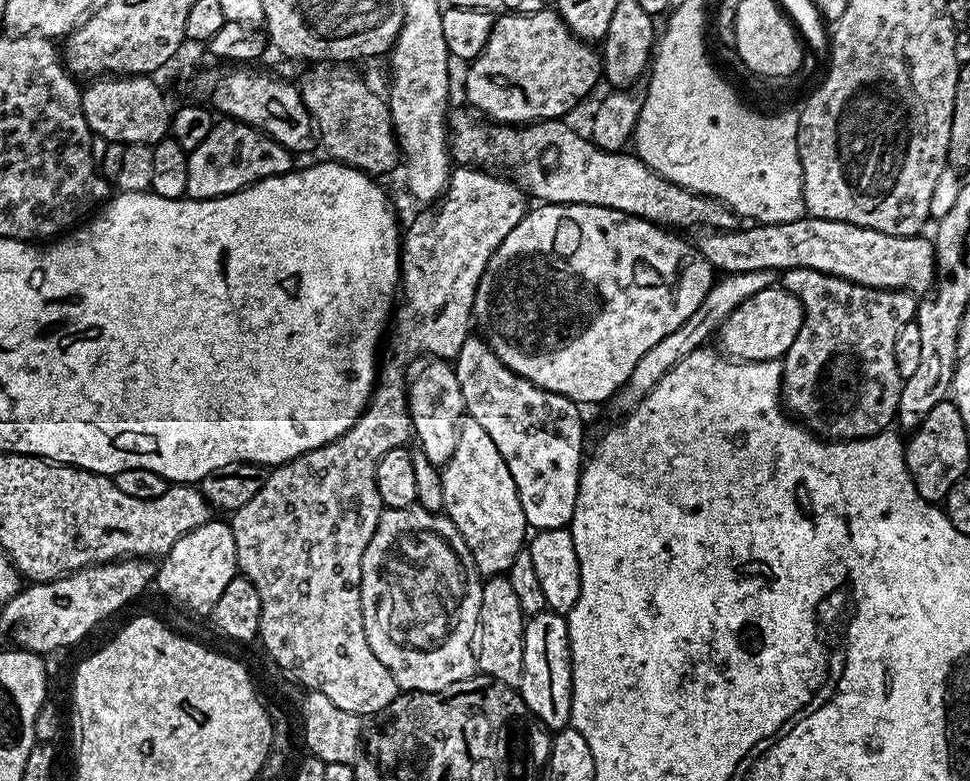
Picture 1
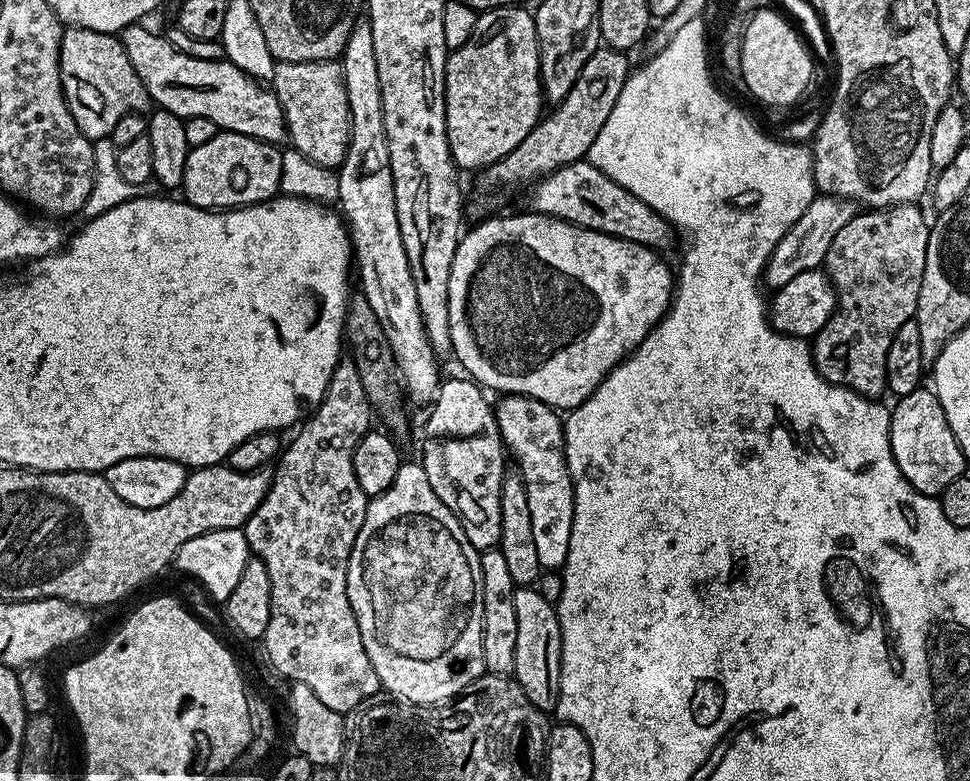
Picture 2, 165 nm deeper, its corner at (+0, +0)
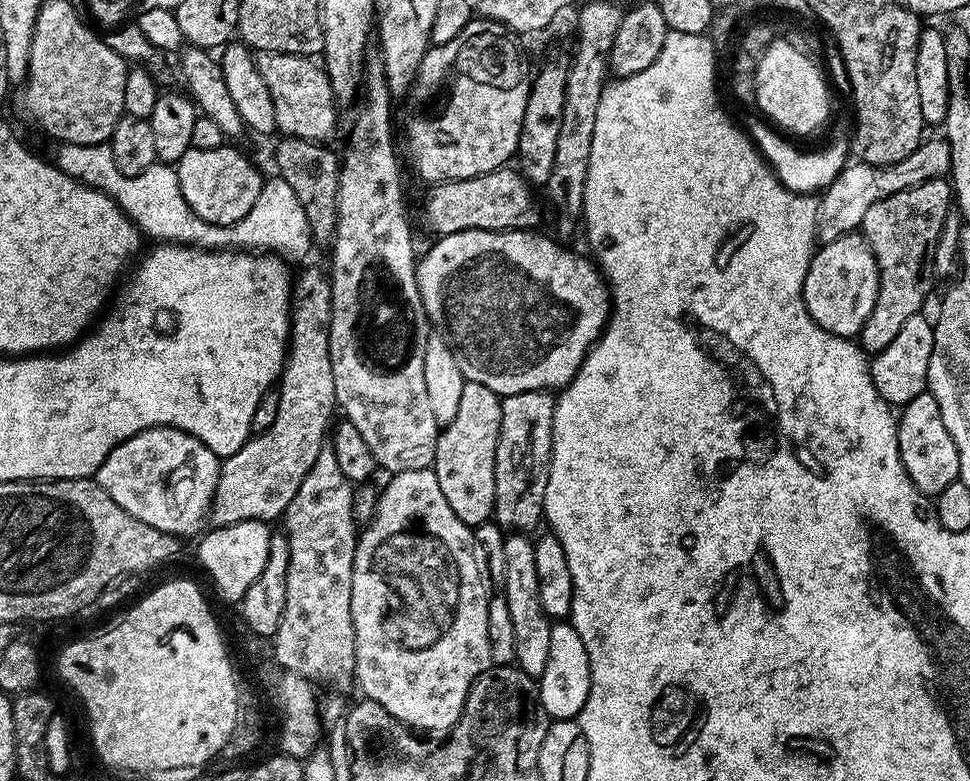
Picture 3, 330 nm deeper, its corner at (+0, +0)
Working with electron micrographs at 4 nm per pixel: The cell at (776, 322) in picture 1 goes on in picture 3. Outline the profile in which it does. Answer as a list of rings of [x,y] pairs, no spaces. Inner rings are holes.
[[[859,231],[834,238],[829,244],[820,244],[812,253],[804,279],[804,301],[810,318],[814,318],[822,330],[835,336],[859,337],[866,318],[870,318],[874,310],[879,289],[878,262]]]

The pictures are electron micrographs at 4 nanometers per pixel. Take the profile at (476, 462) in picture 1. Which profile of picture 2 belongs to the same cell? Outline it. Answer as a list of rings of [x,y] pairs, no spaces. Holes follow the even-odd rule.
[[[463,378],[464,380],[448,380],[445,379],[441,383],[440,391],[436,395],[434,403],[431,405],[432,413],[428,416],[428,421],[424,424],[424,457],[422,457],[422,463],[426,470],[426,478],[430,482],[430,486],[434,486],[434,494],[438,494],[438,498],[442,498],[442,502],[449,510],[455,514],[460,520],[462,530],[466,530],[466,538],[470,538],[470,542],[478,550],[486,548],[495,548],[499,545],[500,535],[502,534],[502,502],[500,501],[500,495],[502,494],[502,482],[506,475],[506,467],[504,468],[504,456],[506,460],[506,449],[504,446],[504,440],[500,436],[498,430],[498,422],[496,421],[496,409],[493,401],[487,400],[485,389],[481,385],[477,384],[475,380],[471,378]]]

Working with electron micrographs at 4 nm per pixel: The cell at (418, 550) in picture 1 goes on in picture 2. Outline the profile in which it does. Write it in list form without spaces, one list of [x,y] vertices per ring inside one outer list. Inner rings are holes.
[[[401,463],[398,478],[381,496],[369,499],[366,518],[362,522],[362,530],[358,530],[358,538],[352,547],[348,563],[348,597],[350,606],[356,615],[358,630],[362,634],[362,646],[366,646],[366,654],[370,658],[370,666],[374,666],[374,674],[378,674],[380,687],[391,699],[405,704],[427,704],[440,706],[460,695],[469,684],[485,675],[484,659],[482,658],[482,566],[480,552],[466,538],[466,530],[462,530],[460,520],[446,505],[438,494],[434,494],[434,486],[426,478],[423,463]]]

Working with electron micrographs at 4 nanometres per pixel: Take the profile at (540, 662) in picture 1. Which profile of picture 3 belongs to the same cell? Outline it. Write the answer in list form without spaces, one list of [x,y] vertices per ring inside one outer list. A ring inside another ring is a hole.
[[[505,535],[506,570],[502,577],[502,595],[506,598],[506,606],[510,606],[510,618],[514,622],[515,663],[528,676],[539,678],[542,670],[546,670],[546,657],[550,654],[550,630],[553,621],[542,610],[542,598],[538,598],[538,570],[534,567],[535,549],[531,535]]]

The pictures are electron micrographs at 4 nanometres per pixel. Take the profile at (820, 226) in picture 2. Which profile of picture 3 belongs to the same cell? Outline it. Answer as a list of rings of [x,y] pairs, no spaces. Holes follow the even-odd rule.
[[[944,138],[925,139],[913,154],[886,167],[859,162],[849,163],[821,193],[816,223],[817,241],[820,244],[829,244],[834,242],[834,238],[842,238],[848,232],[857,231],[862,218],[866,218],[867,211],[875,202],[888,198],[891,194],[900,193],[904,189],[916,188],[924,181],[947,177],[950,166],[951,150]]]

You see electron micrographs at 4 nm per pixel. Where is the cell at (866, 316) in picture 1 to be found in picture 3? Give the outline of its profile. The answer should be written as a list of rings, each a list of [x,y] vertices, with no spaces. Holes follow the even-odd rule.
[[[939,178],[924,181],[916,188],[904,189],[900,193],[891,194],[888,198],[882,198],[870,207],[866,218],[862,218],[859,231],[878,262],[880,275],[880,289],[878,298],[874,302],[874,310],[870,318],[866,318],[858,337],[858,343],[865,353],[875,354],[886,350],[886,346],[890,346],[891,340],[897,336],[898,330],[902,330],[902,325],[908,319],[921,315],[923,308],[920,307],[927,302],[934,284],[932,273],[934,248],[938,246],[939,234],[943,230],[943,223],[946,222],[946,216],[953,204],[951,183],[947,179]]]

